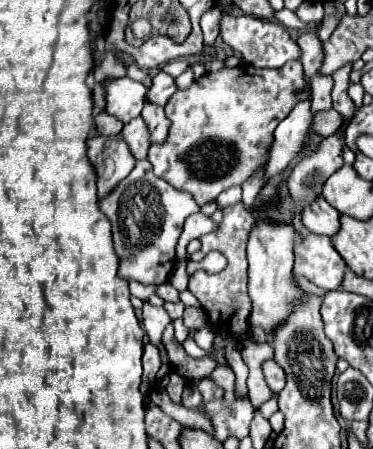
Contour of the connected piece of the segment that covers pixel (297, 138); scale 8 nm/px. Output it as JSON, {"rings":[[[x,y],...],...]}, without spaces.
{"rings":[[[299,102],[293,112],[277,126],[275,142],[269,154],[269,162],[265,166],[265,182],[287,168],[287,164],[299,154],[303,140],[309,136],[311,126],[311,102]]]}

